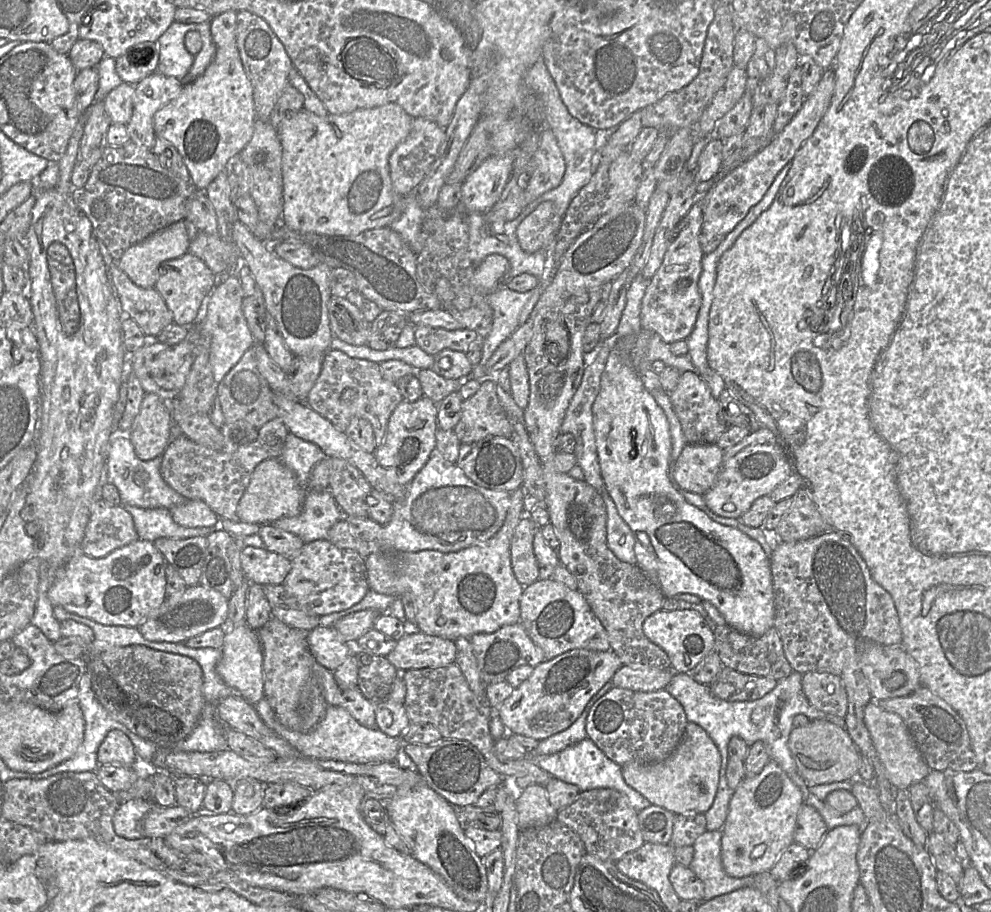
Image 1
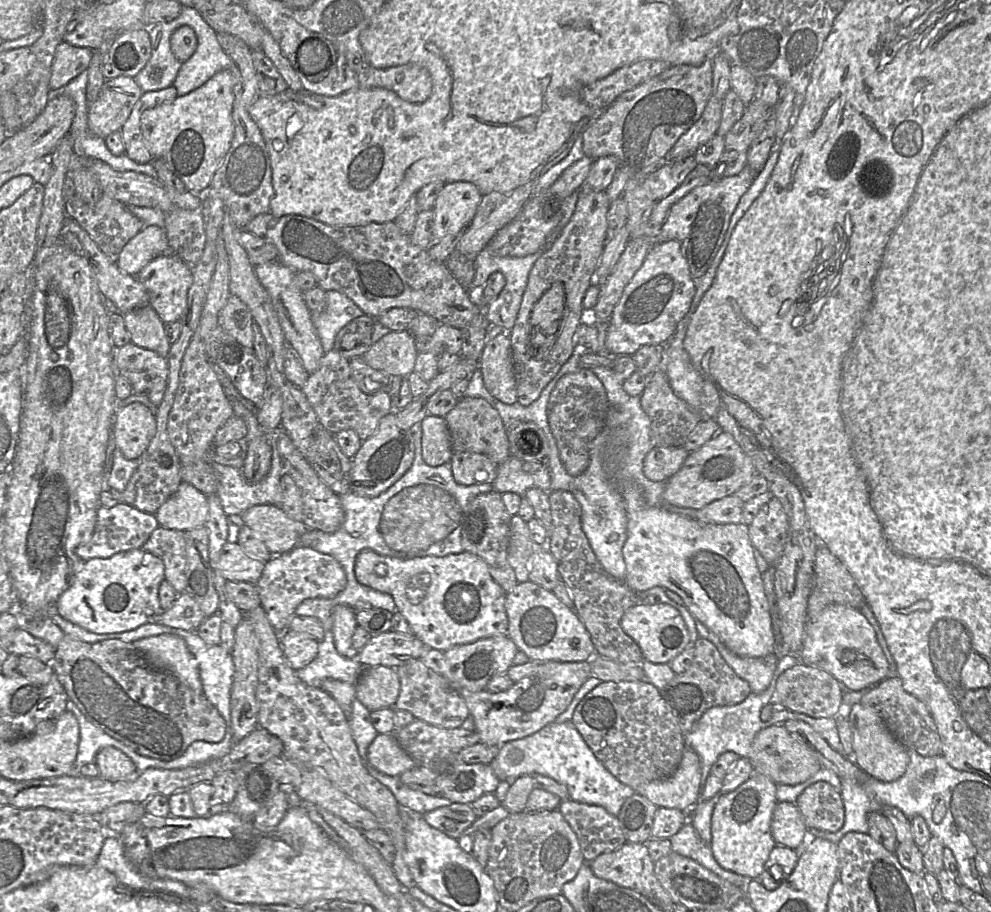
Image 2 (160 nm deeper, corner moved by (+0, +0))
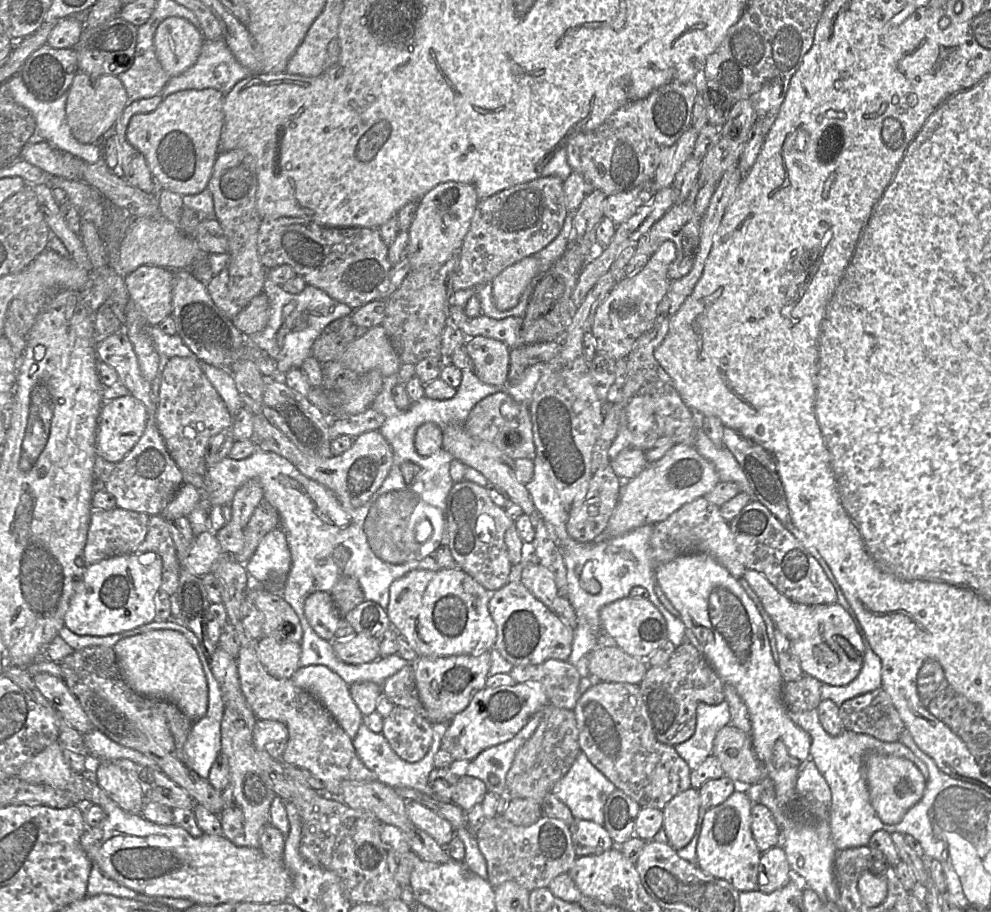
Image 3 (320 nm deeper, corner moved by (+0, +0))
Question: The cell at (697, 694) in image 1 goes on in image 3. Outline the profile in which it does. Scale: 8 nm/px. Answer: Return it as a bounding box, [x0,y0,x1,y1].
[674,701,730,770]

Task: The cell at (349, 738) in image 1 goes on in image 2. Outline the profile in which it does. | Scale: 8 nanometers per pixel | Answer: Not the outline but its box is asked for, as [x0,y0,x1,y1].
[296,630,373,688]

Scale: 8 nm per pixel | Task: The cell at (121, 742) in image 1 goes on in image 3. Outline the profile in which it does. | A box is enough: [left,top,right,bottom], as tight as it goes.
[93,762,145,813]

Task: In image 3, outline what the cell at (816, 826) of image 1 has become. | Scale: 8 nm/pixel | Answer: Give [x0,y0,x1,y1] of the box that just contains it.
[751,803,780,853]

